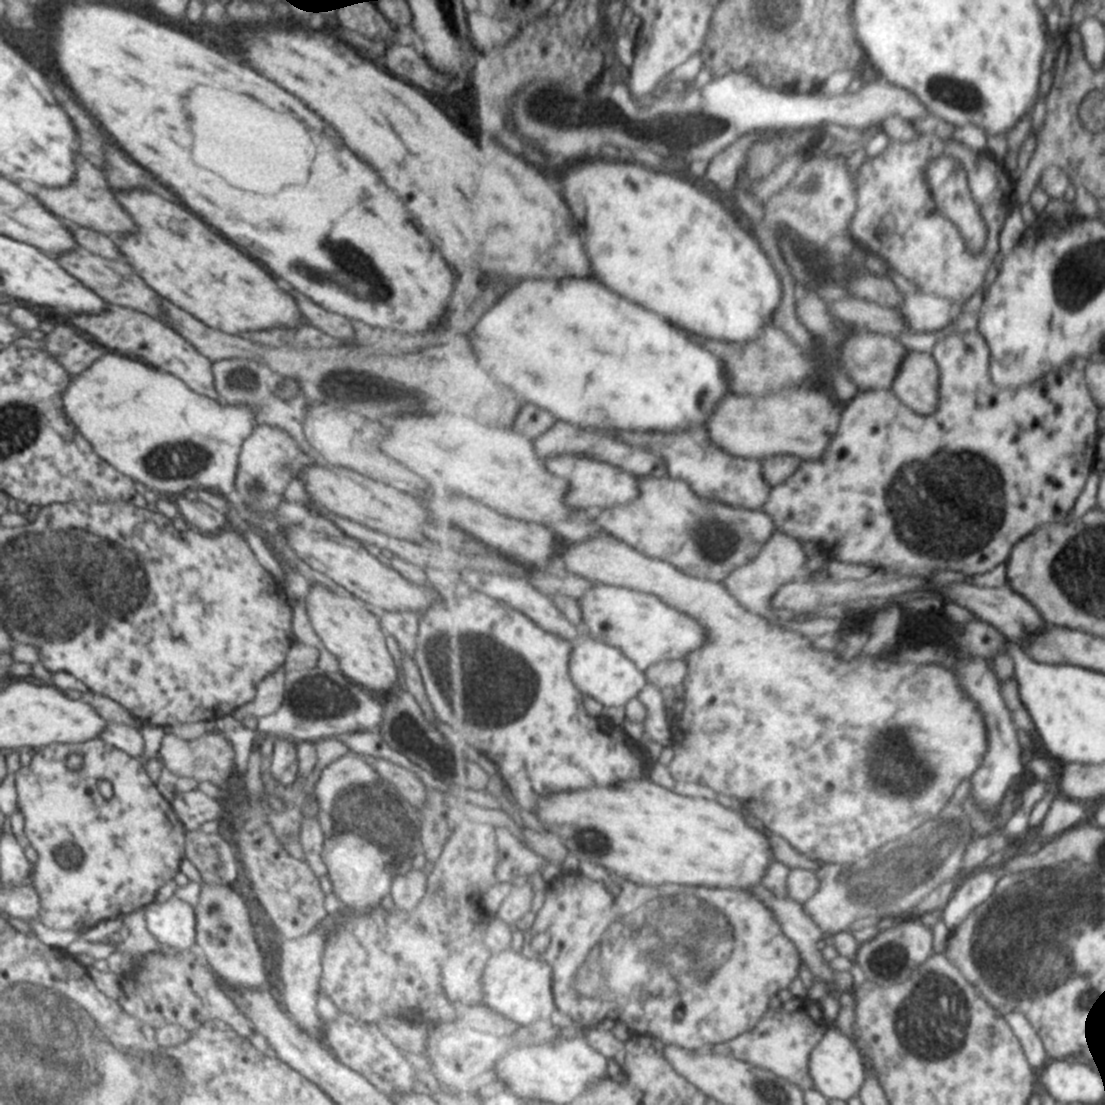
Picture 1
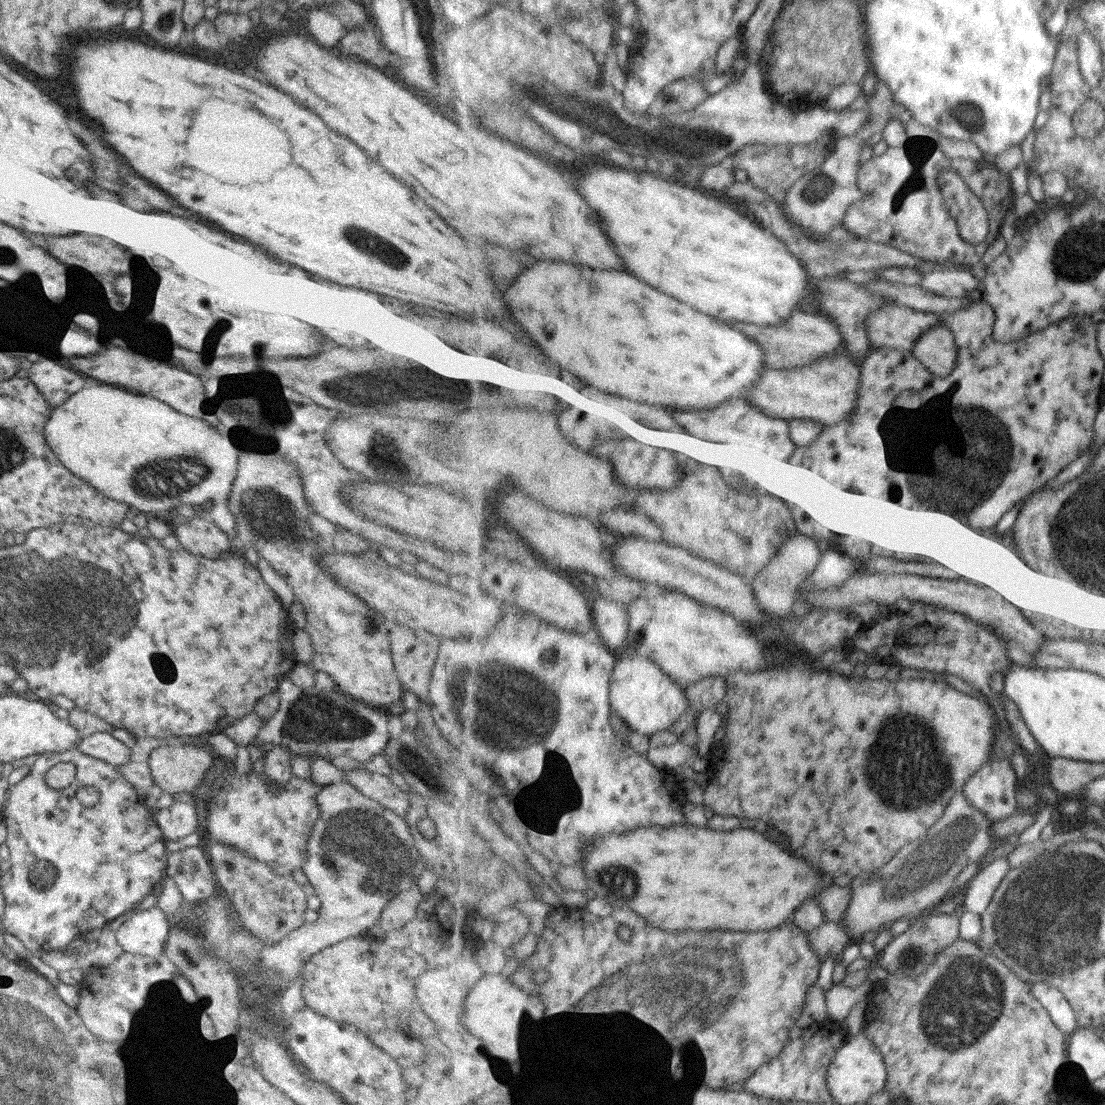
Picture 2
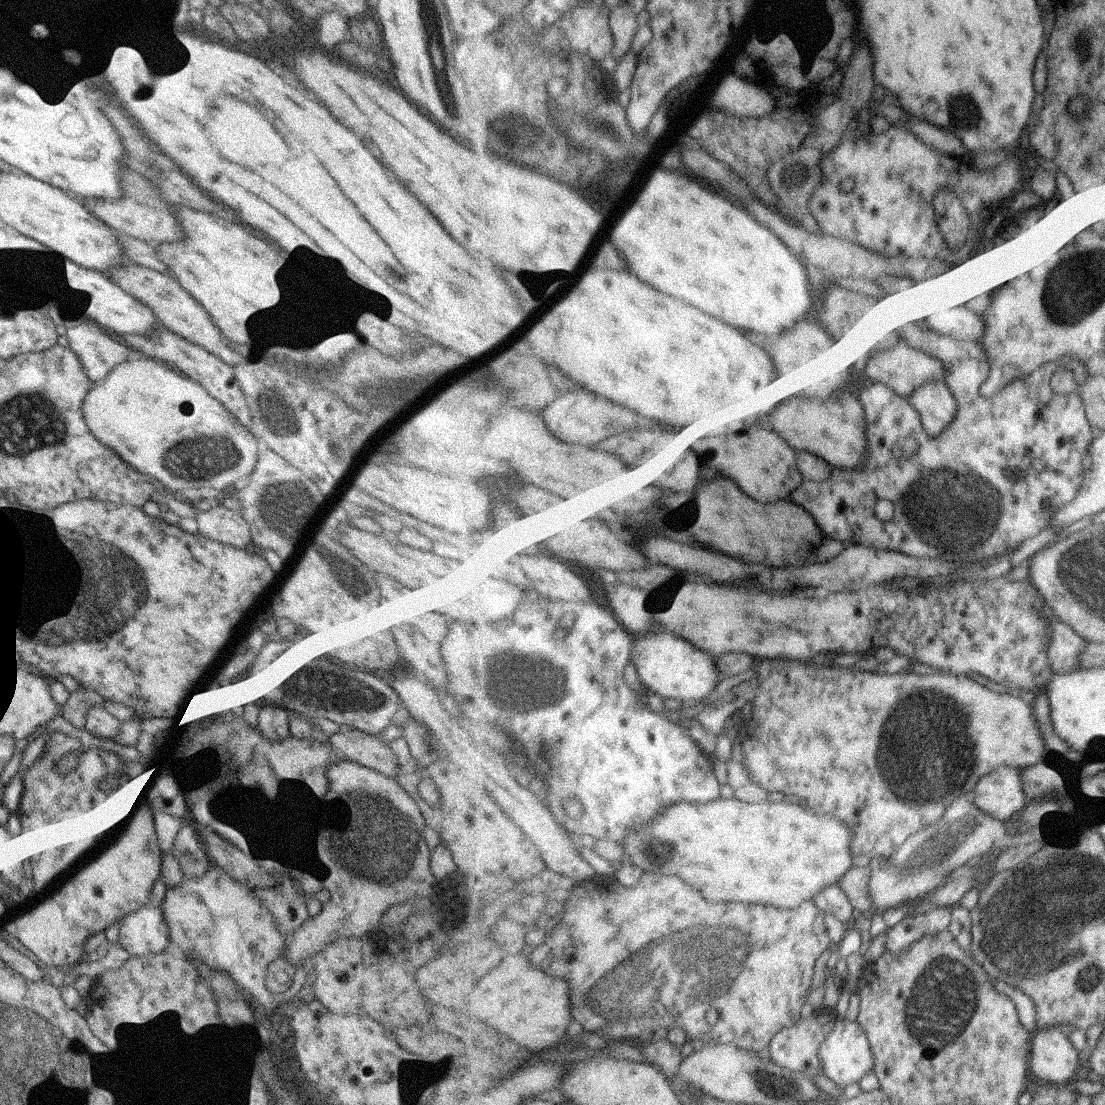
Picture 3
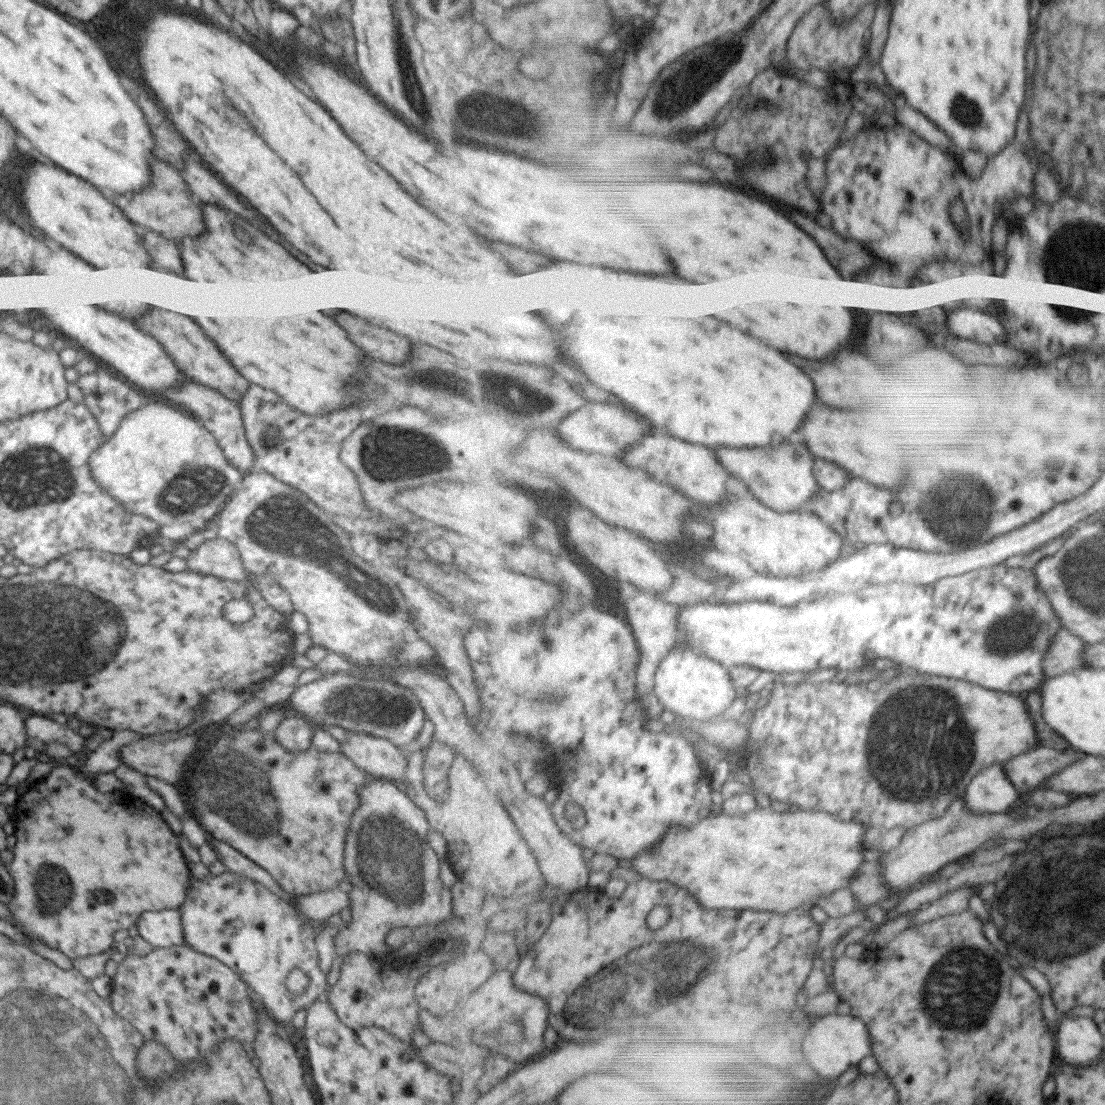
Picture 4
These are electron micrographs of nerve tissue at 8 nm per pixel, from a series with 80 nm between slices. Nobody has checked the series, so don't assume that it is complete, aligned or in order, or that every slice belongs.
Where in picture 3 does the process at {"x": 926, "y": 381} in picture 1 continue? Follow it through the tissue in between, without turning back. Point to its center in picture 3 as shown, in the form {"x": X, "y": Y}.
{"x": 938, "y": 405}

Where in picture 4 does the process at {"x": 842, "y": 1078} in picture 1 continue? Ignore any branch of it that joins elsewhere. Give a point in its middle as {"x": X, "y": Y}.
{"x": 838, "y": 1044}

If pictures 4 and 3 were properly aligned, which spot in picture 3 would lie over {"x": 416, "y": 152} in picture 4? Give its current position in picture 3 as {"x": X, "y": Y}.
{"x": 448, "y": 175}

